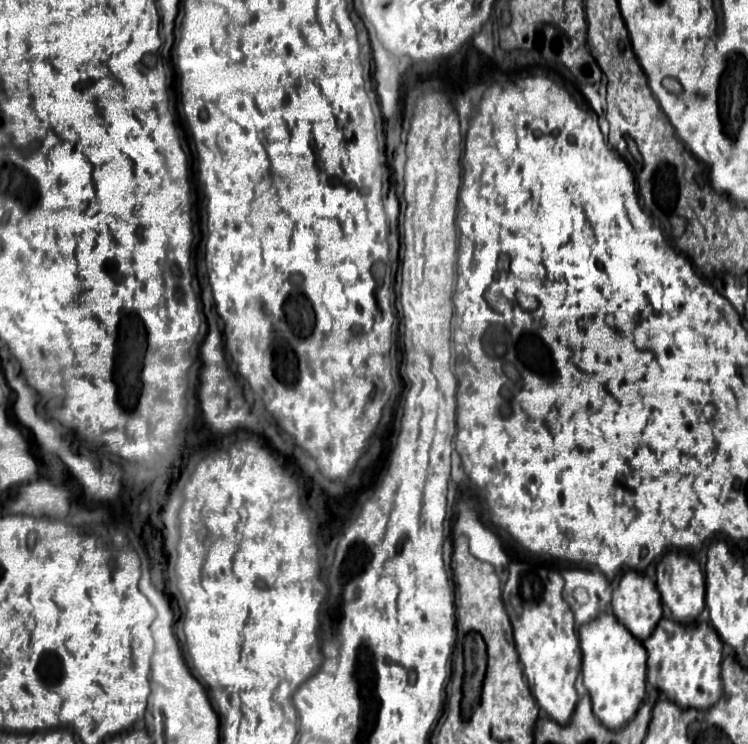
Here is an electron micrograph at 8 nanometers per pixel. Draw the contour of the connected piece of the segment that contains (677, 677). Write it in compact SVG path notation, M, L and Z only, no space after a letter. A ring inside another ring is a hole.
M662 618L660 624L656 626L656 630L652 632L652 636L644 642L644 646L648 650L648 682L662 696L668 696L670 702L674 702L676 706L680 706L684 710L688 710L688 708L704 710L704 708L710 708L712 704L716 704L716 700L722 696L722 678L720 678L722 640L720 640L720 636L716 636L712 626L708 626L708 624L688 626L682 622Z

